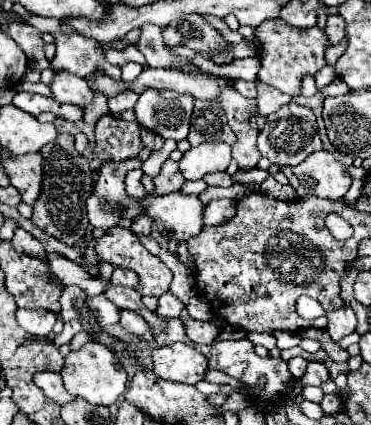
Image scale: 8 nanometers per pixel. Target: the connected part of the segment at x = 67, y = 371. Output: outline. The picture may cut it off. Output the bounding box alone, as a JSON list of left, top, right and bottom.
[60,342,128,406]

